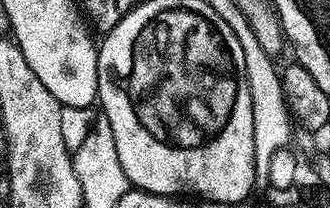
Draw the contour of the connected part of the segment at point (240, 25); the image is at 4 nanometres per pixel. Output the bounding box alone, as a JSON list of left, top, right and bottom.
[232,16,295,188]

